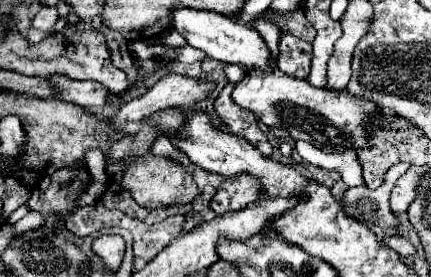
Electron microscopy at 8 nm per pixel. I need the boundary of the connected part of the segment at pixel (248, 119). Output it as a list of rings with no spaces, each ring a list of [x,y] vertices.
[[[227,84],[227,86],[221,90],[221,94],[215,98],[215,110],[221,114],[223,126],[225,126],[231,134],[241,136],[241,138],[253,142],[253,146],[255,146],[263,156],[271,156],[271,154],[273,154],[273,146],[271,146],[271,142],[267,140],[267,134],[259,128],[257,118],[255,118],[249,110],[239,108],[239,106],[231,100],[231,90],[233,90],[233,84]]]

